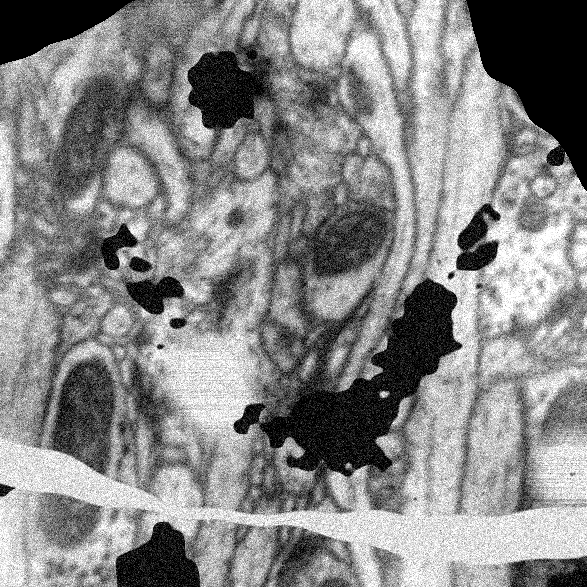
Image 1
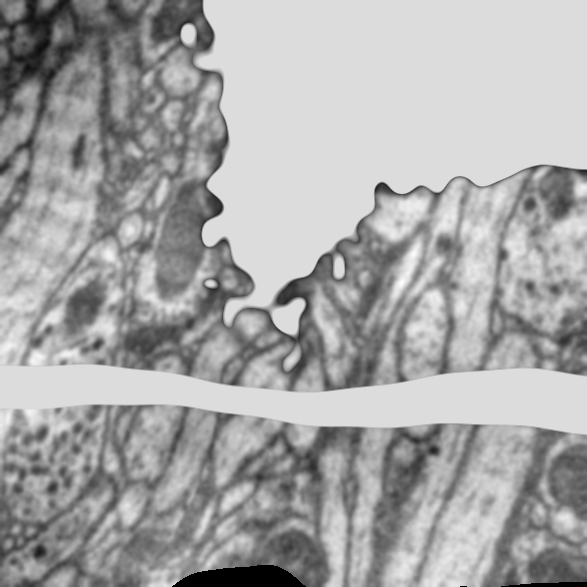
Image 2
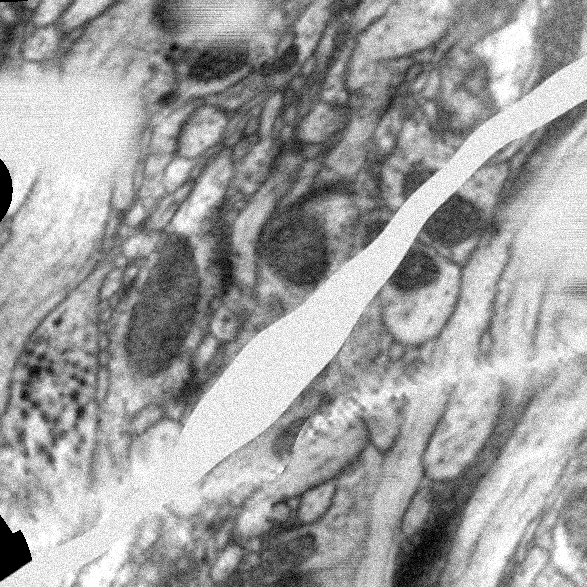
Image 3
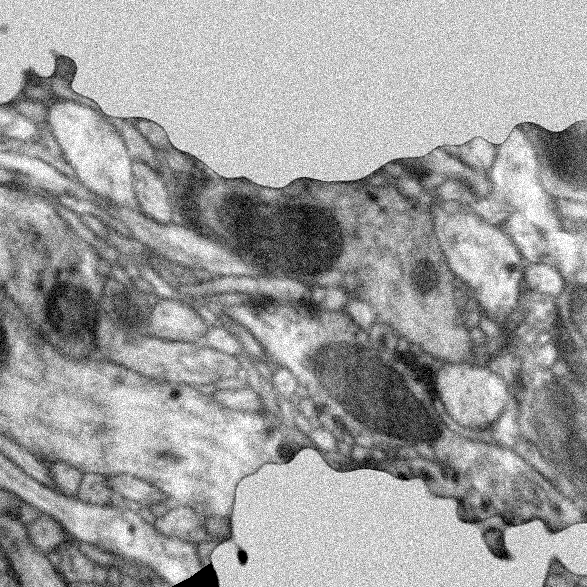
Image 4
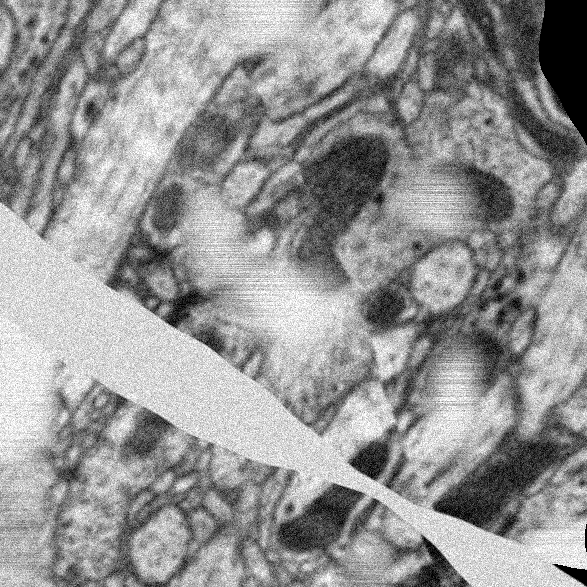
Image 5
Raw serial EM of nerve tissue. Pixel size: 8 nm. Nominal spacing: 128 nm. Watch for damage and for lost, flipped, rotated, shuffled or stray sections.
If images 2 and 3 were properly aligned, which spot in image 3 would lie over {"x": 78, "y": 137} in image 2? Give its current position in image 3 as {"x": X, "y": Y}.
{"x": 77, "y": 181}

